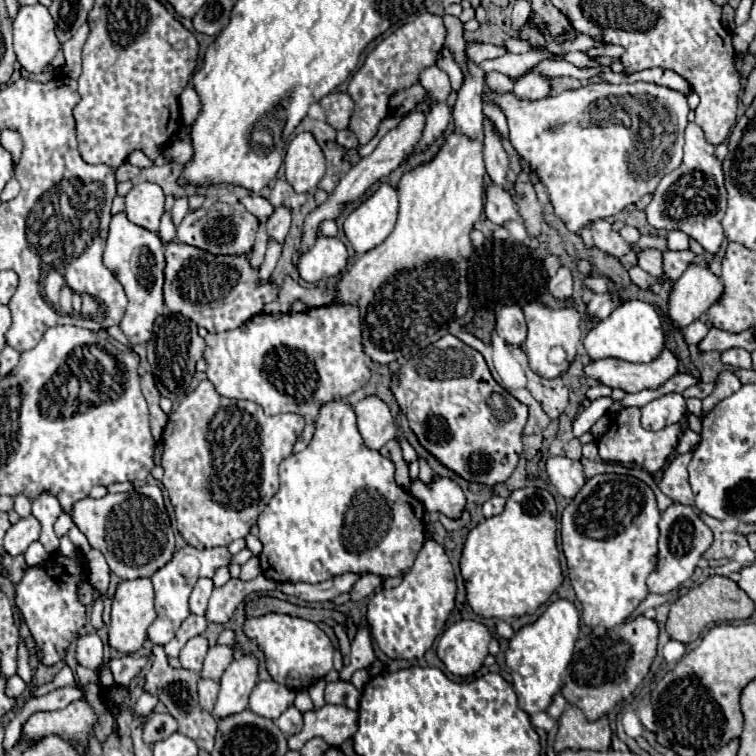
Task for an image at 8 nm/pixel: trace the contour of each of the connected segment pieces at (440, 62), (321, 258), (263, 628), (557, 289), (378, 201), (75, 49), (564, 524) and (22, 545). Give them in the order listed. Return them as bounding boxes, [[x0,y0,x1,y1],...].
[[437,48,461,90],[297,236,347,282],[245,614,335,690],[549,266,573,298],[343,182,399,254],[63,24,89,78],[561,474,659,628],[5,516,41,556]]

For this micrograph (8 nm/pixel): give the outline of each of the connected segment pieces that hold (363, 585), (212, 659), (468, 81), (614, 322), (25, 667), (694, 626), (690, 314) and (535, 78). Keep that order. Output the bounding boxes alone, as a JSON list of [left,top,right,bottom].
[[351,574,383,602],[199,644,235,680],[453,60,485,136],[583,300,663,362],[17,638,31,684],[665,576,755,644],[669,266,721,328],[513,68,551,100]]

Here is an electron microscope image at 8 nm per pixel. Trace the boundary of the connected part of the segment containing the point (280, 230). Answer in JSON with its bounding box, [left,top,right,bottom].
[267,206,291,242]

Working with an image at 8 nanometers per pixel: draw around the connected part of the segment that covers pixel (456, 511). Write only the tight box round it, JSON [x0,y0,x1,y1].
[411,476,465,518]

